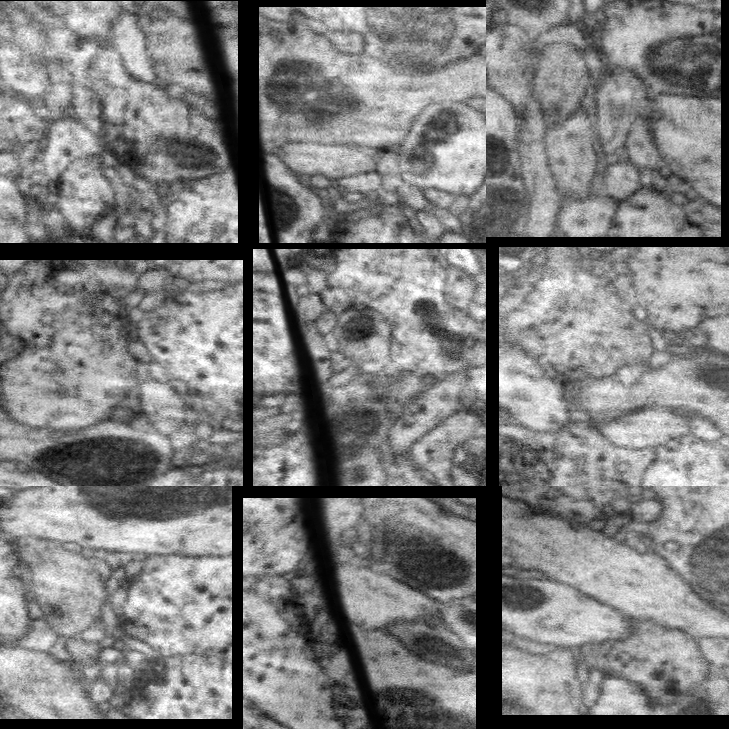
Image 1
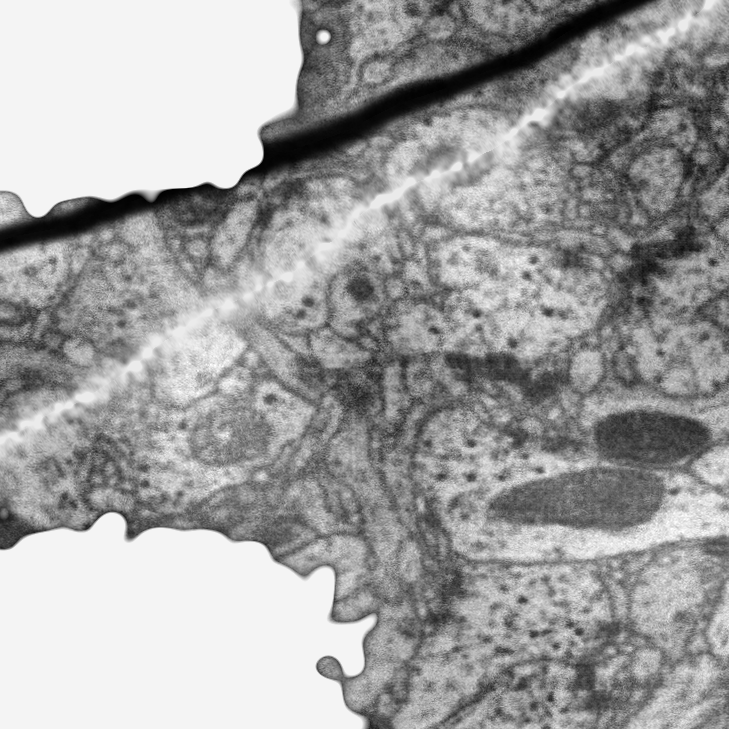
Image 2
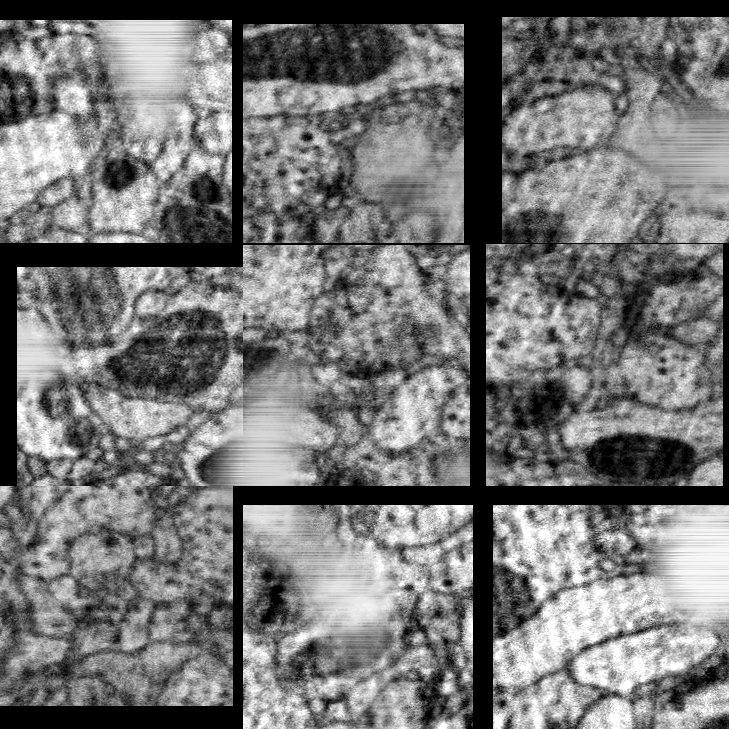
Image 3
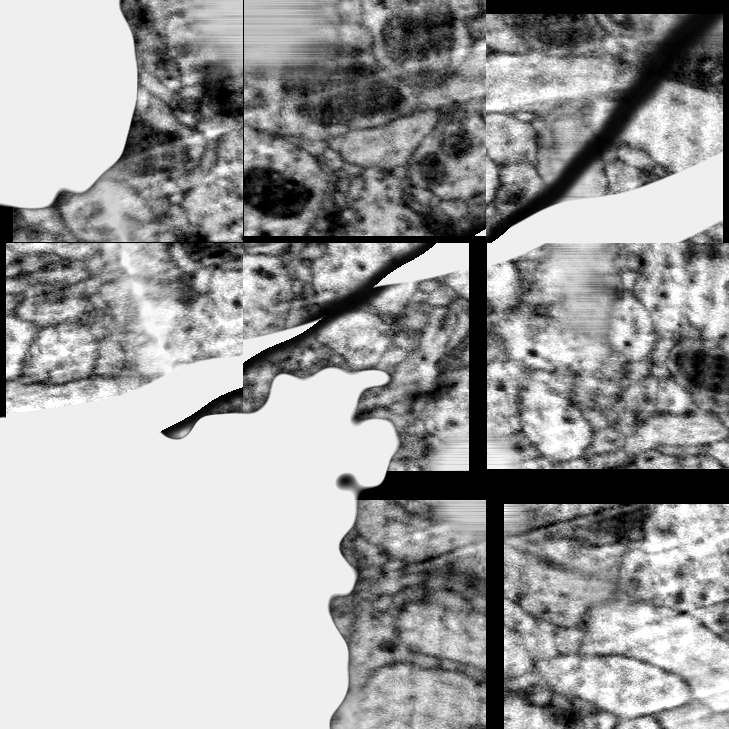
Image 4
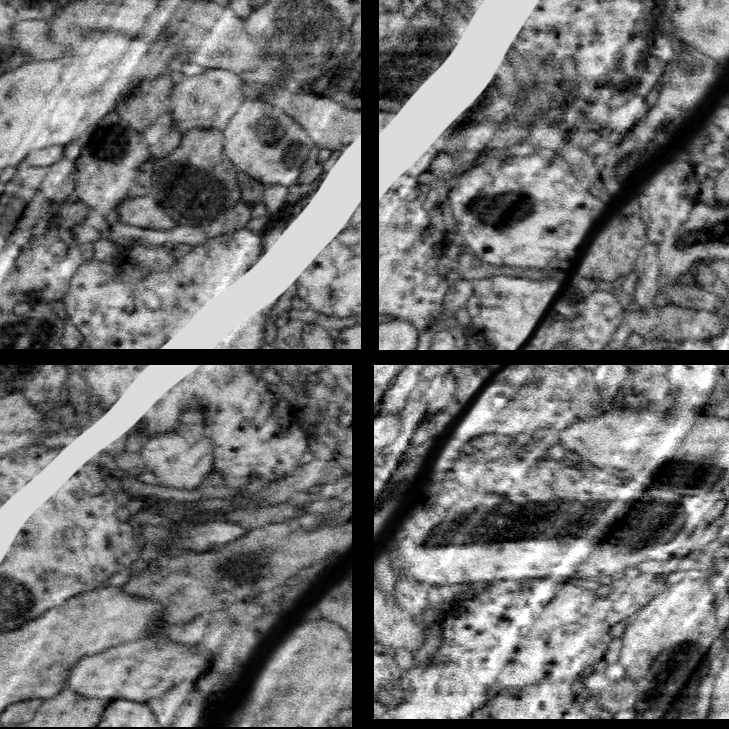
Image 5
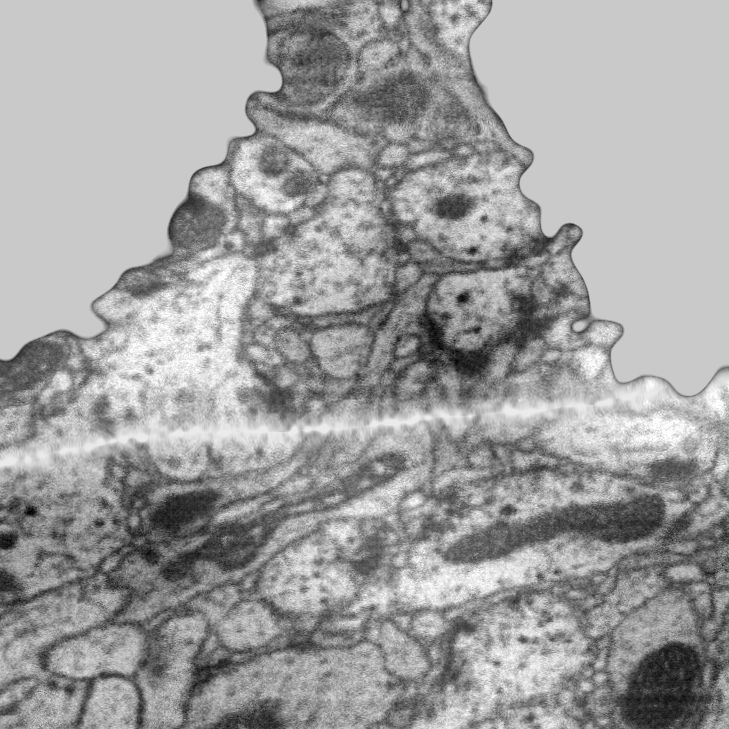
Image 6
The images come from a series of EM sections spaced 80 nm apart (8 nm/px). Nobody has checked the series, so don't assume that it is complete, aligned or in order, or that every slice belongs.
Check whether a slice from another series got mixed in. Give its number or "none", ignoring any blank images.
none

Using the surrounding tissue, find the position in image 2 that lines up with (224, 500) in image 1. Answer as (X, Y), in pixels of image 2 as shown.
(529, 505)

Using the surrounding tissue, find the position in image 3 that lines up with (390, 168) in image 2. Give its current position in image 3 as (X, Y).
(186, 459)

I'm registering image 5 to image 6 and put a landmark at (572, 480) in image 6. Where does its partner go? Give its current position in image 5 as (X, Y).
(583, 481)

